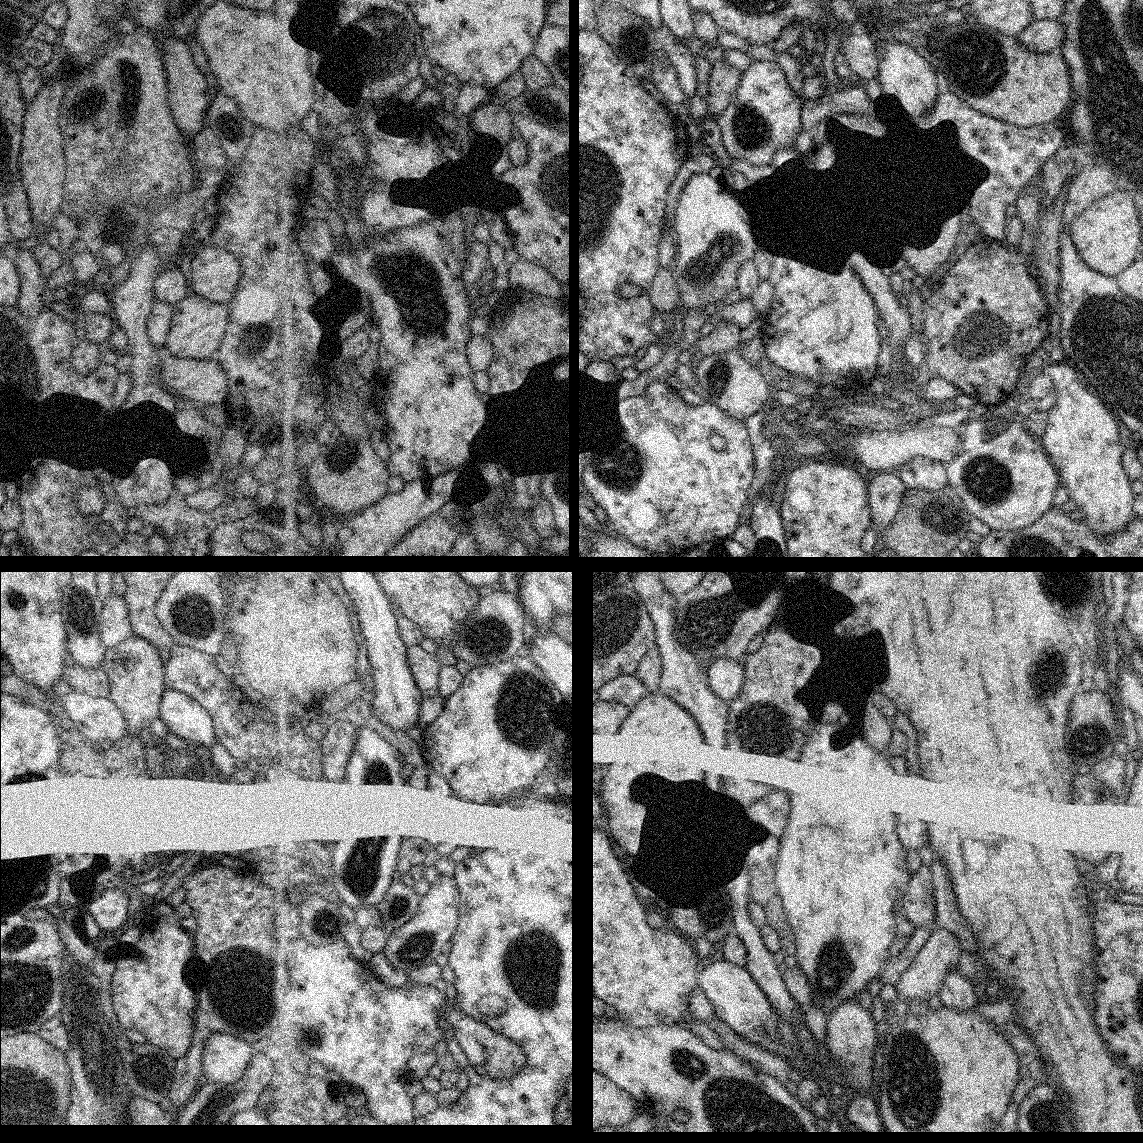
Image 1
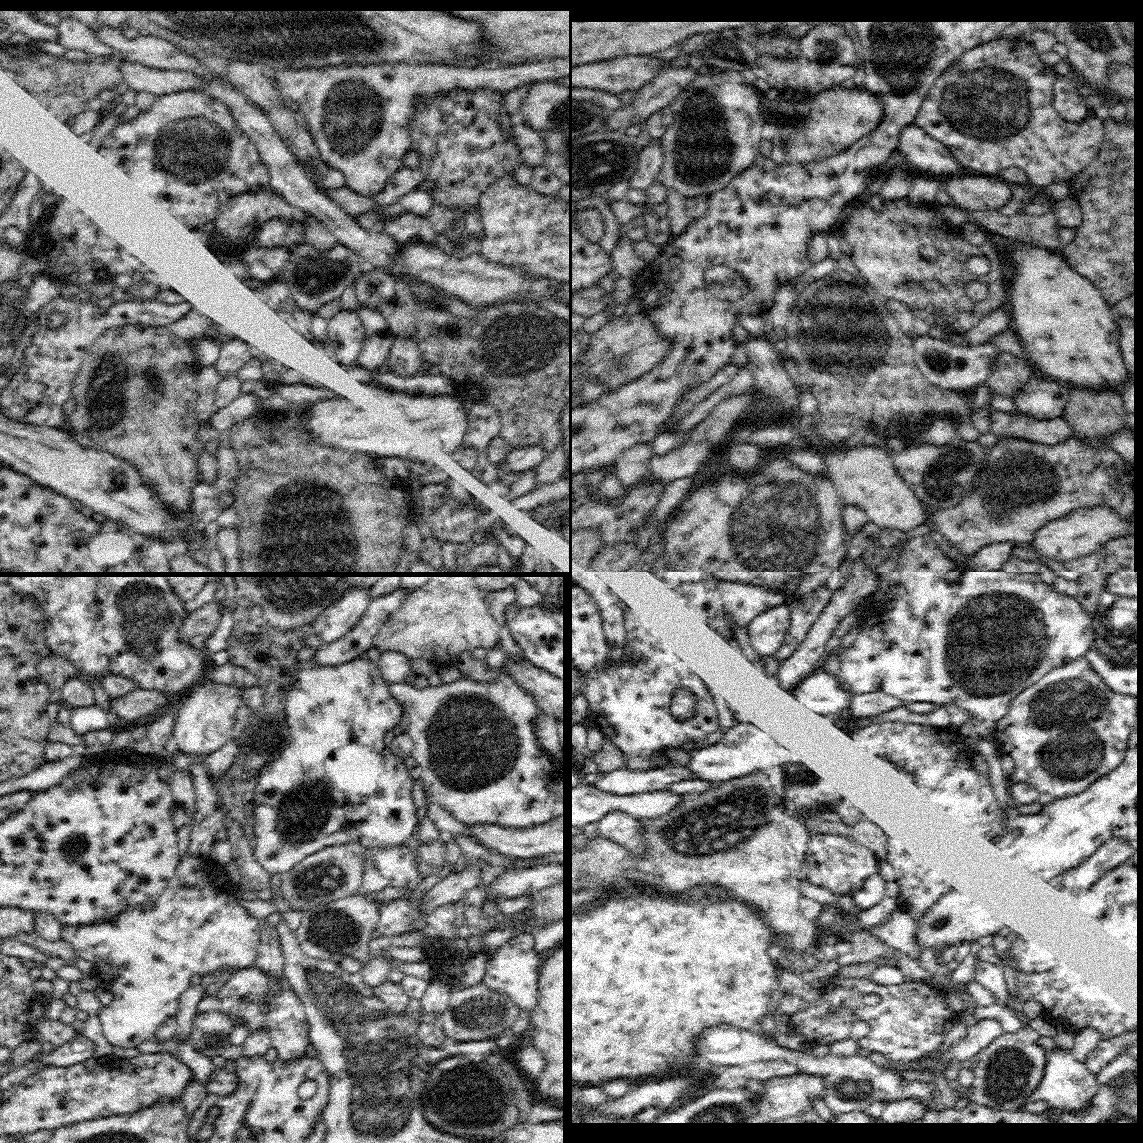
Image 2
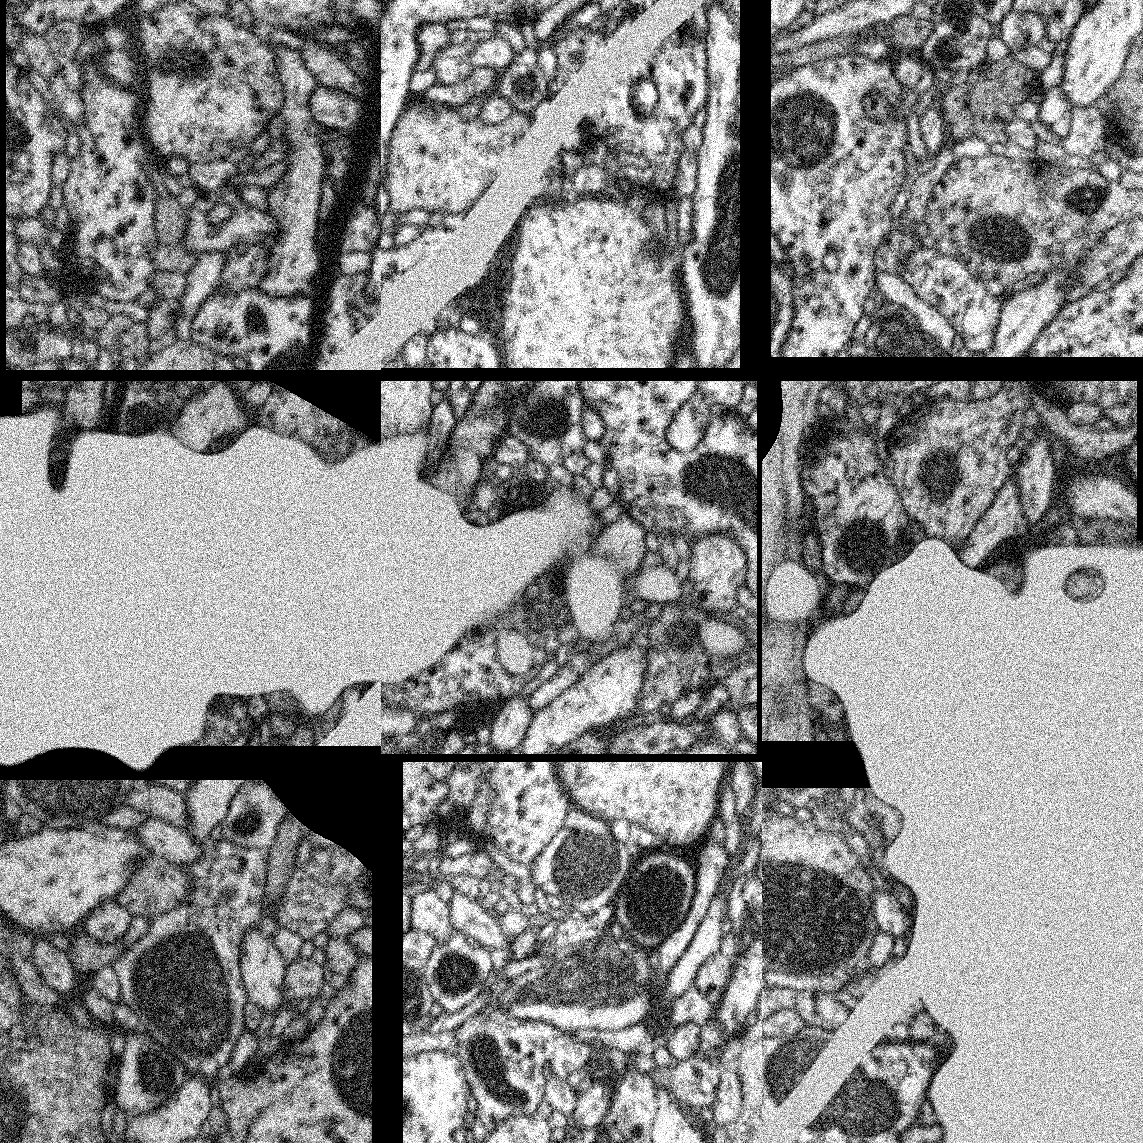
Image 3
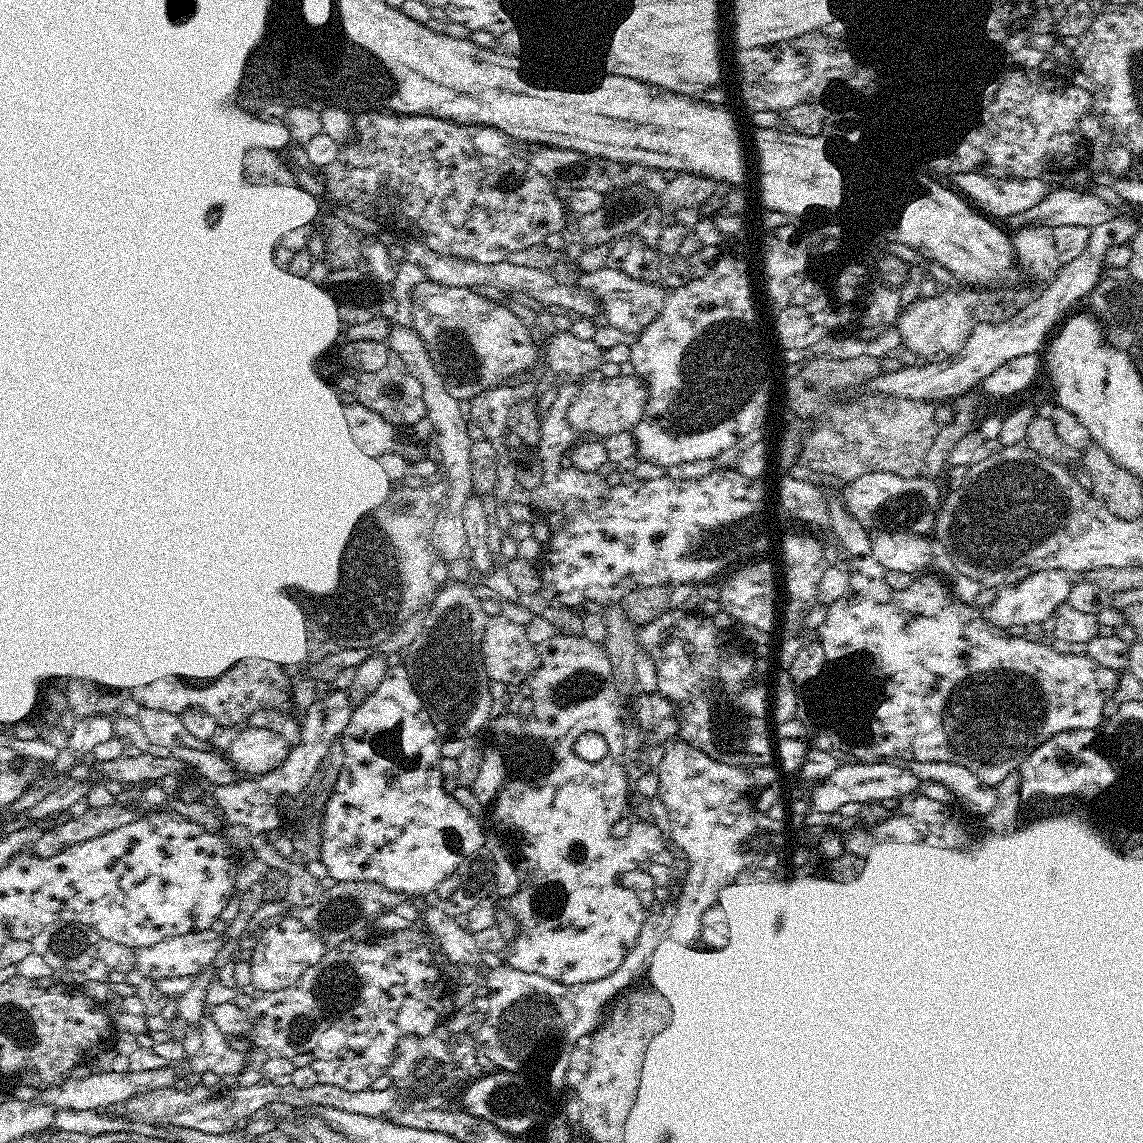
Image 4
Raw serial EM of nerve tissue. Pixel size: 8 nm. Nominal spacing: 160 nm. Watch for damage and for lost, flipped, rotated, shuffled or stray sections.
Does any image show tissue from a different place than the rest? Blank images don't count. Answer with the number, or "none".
1

